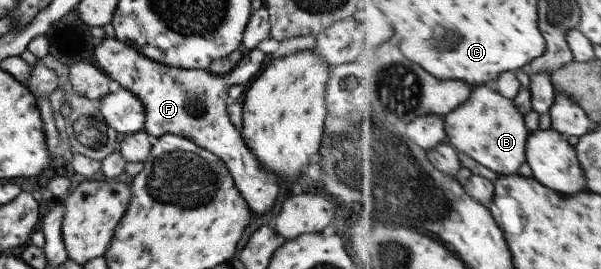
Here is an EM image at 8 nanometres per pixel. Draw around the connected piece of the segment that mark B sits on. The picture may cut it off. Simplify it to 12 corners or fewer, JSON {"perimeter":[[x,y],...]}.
{"perimeter":[[491,87],[446,116],[447,143],[500,174],[528,161],[525,114]]}

